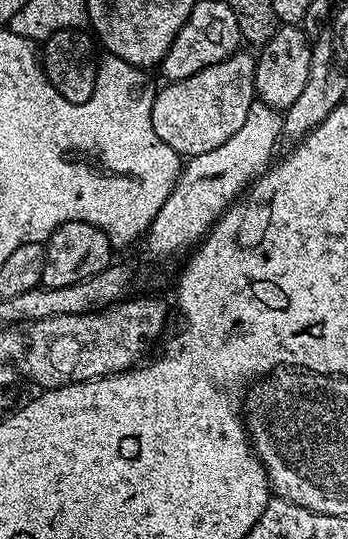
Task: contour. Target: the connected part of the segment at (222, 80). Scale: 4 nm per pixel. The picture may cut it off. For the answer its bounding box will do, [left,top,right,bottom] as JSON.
[153,50,256,158]

